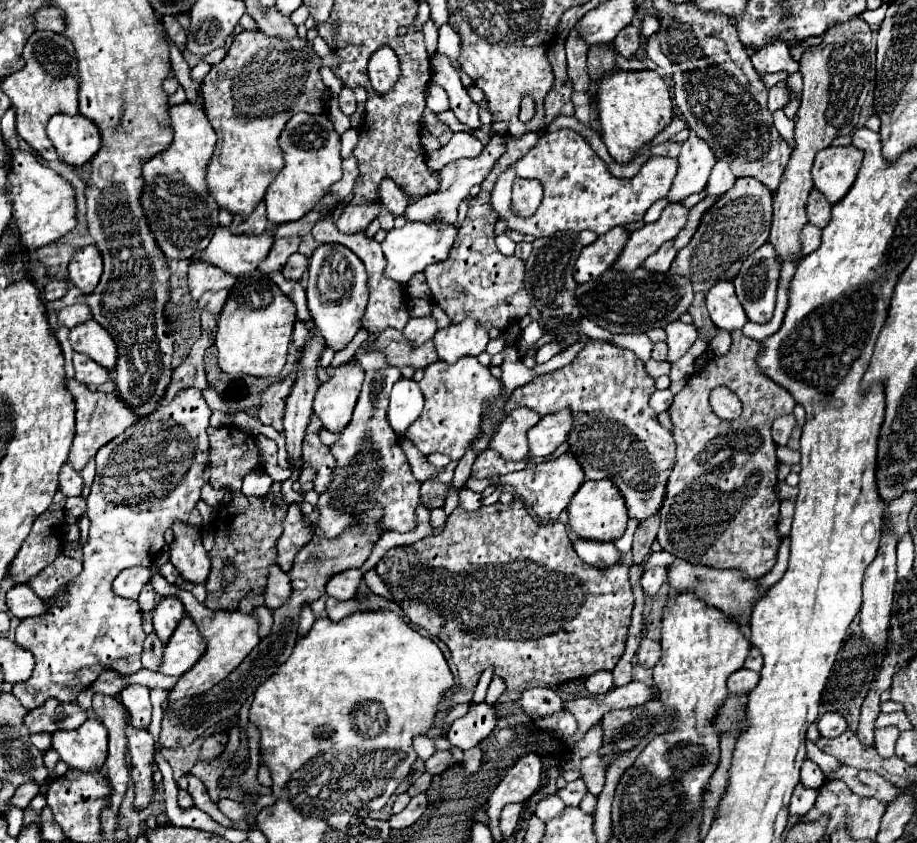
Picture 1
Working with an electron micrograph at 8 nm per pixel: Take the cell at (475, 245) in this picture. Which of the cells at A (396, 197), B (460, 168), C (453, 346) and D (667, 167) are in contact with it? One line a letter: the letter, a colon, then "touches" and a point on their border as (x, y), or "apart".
A: apart
B: touches (497, 161)
C: touches (474, 319)
D: touches (501, 173)

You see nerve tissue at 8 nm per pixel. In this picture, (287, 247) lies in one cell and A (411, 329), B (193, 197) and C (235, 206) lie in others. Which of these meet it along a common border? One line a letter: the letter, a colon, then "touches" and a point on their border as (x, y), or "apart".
A: apart
B: apart
C: apart

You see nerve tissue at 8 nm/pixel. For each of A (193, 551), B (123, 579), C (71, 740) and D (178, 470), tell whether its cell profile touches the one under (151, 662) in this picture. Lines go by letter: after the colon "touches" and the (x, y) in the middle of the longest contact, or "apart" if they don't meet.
A: apart
B: apart
C: apart
D: touches (142, 652)

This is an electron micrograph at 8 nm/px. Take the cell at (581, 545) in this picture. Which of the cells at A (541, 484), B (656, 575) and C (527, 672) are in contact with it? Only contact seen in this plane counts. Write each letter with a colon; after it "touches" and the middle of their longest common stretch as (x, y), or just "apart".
A: apart
B: apart
C: touches (587, 562)

